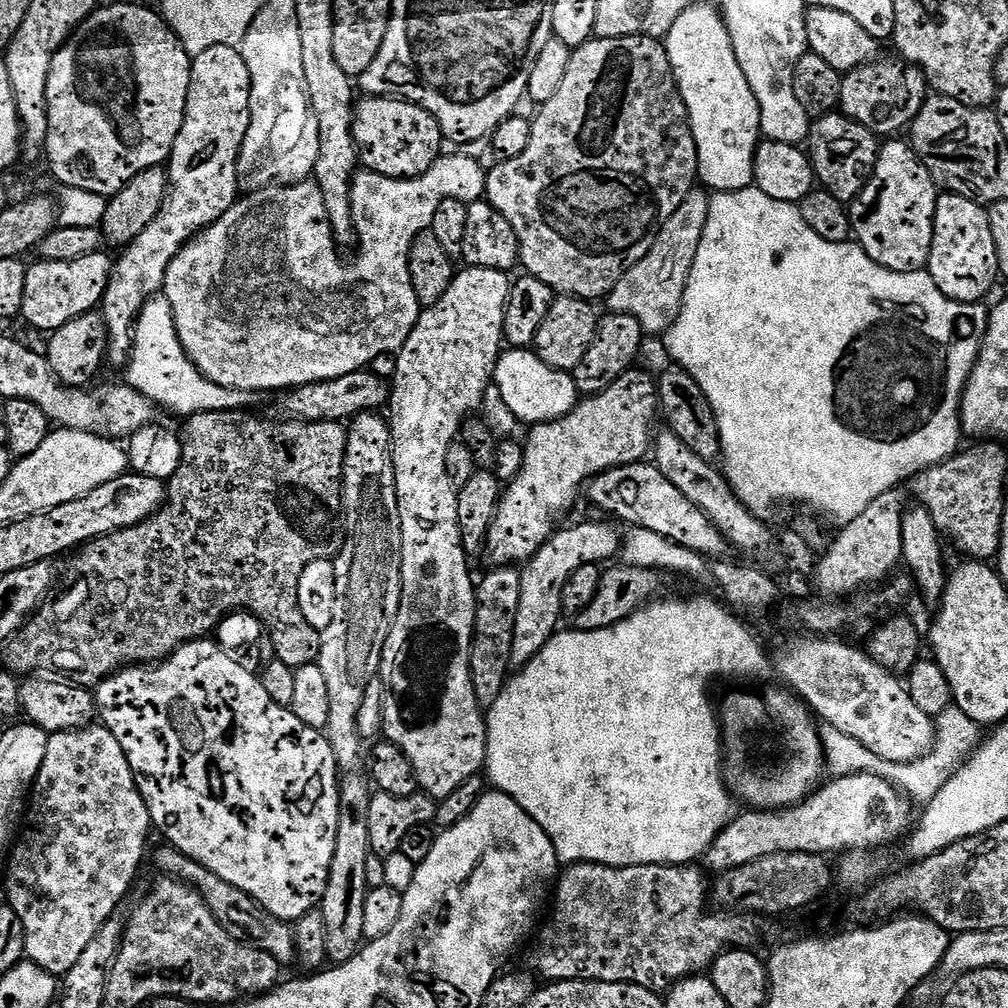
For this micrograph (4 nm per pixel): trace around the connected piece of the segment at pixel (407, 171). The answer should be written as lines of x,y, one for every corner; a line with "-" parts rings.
390,96
364,98
361,102
359,99
358,104
353,104
349,109
349,121
352,126
352,136
360,151
359,161
367,171
394,180
412,180
429,172
442,156
443,127
439,126
439,119
430,115
423,105
409,104
405,100
397,100

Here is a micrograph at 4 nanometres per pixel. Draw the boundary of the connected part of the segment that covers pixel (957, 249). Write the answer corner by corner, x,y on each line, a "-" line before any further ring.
941,195
936,201
932,253
926,271
942,294
959,304
976,306
998,280
998,269
999,258
987,211
966,197

